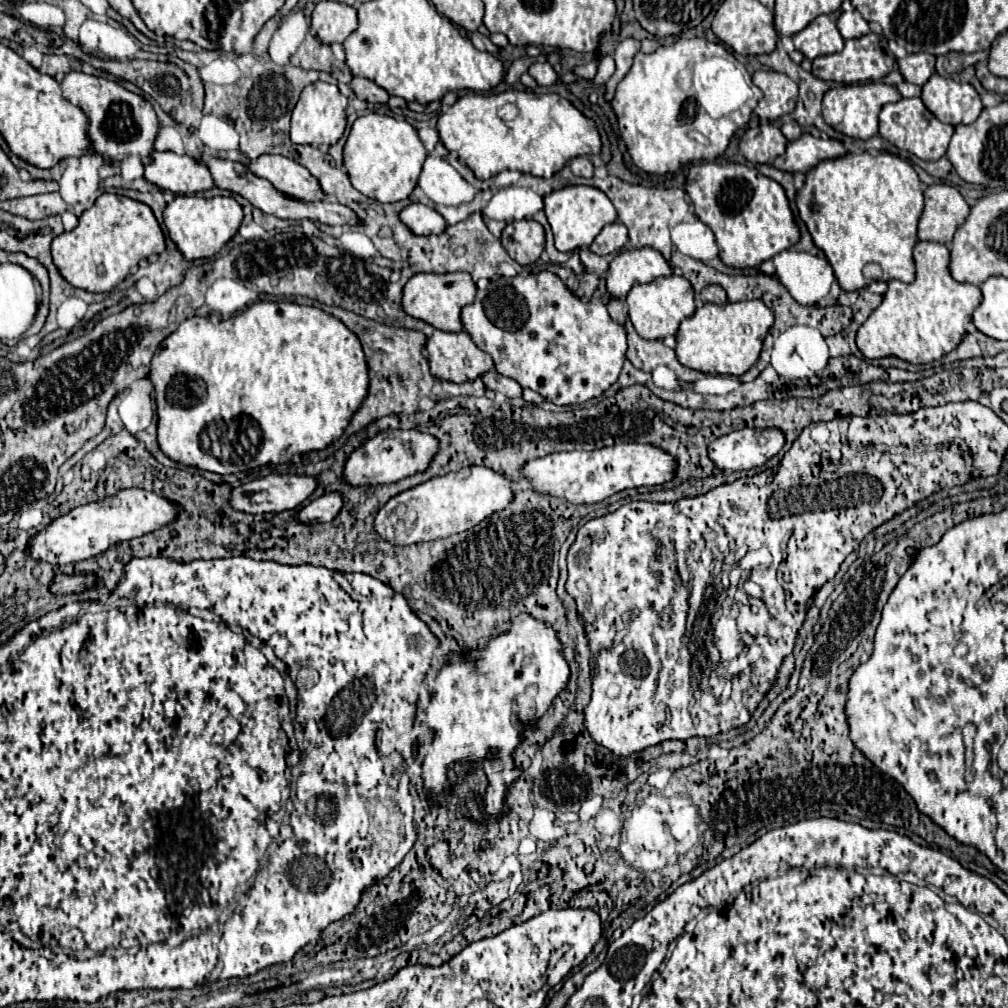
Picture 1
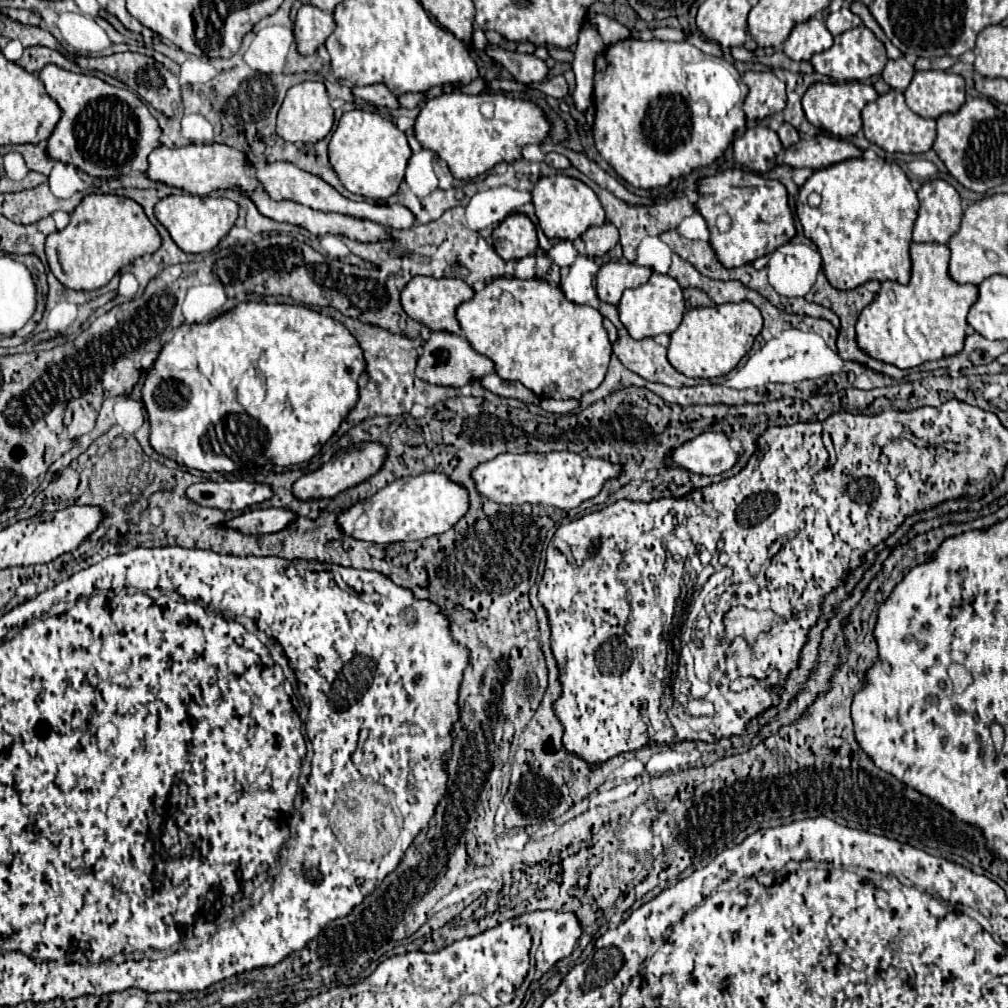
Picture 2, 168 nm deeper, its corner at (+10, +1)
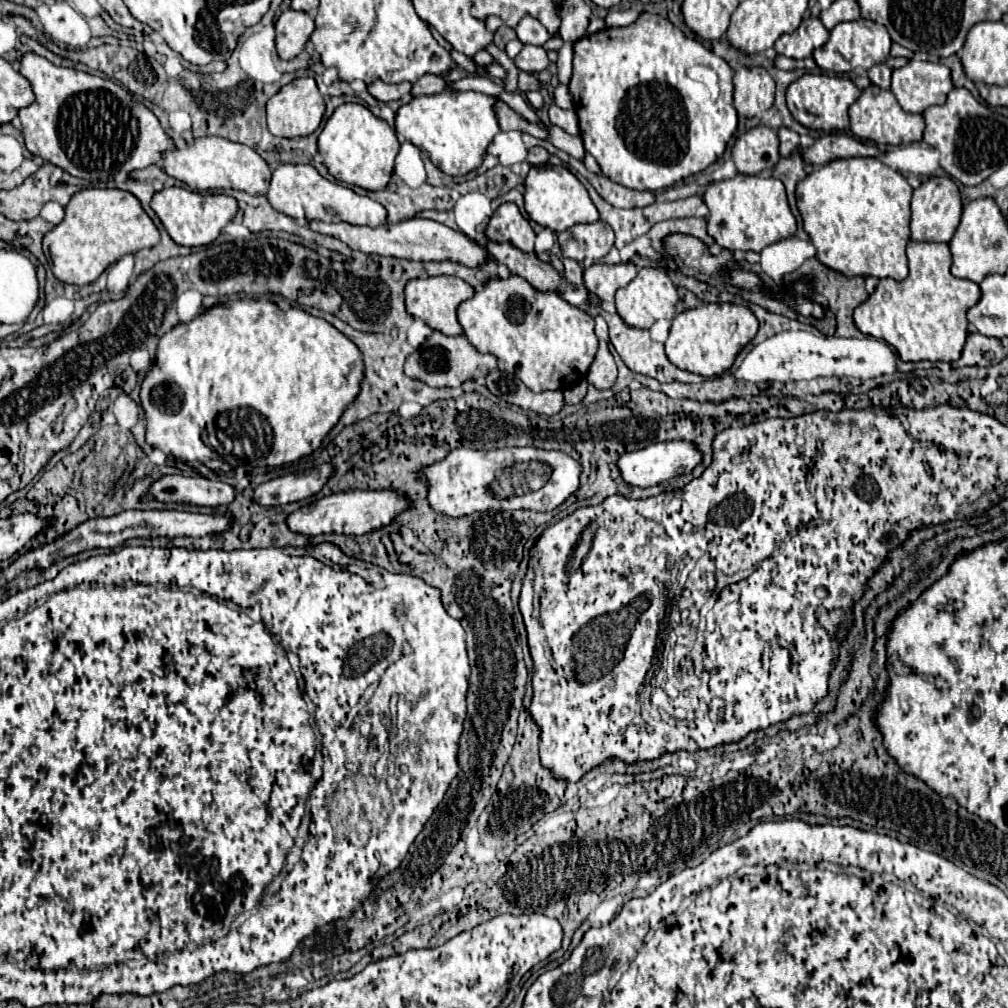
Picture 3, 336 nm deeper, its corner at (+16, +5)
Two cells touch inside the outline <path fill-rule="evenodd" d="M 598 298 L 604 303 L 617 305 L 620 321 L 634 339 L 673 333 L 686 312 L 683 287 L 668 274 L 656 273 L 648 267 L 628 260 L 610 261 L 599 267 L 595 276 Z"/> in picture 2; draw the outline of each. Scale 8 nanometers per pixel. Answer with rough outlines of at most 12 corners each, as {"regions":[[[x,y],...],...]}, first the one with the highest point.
{"regions":[[[628,260],[610,261],[595,276],[598,298],[619,305],[625,289],[653,273]],[[656,273],[617,306],[634,339],[673,333],[683,287]]]}

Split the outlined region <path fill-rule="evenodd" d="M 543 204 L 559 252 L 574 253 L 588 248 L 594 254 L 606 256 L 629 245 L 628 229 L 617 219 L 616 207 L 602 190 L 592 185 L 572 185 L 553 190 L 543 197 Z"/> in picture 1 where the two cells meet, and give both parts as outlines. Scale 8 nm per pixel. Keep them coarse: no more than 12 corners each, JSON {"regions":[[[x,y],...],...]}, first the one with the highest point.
{"regions":[[[592,185],[543,197],[559,252],[588,248],[616,207]],[[619,219],[588,247],[606,256],[629,245],[628,229]]]}

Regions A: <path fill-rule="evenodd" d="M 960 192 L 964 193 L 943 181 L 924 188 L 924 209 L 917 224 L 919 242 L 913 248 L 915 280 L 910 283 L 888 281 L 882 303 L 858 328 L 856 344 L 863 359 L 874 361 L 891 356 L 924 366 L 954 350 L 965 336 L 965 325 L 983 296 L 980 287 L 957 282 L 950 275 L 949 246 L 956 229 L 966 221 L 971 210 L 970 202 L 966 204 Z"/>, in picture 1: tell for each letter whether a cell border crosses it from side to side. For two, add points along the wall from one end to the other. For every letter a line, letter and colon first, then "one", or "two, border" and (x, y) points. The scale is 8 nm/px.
A: two, border (919, 241), (937, 241), (948, 246)

